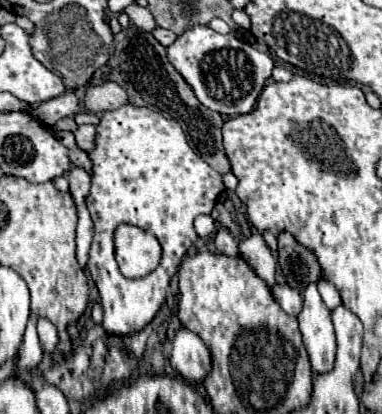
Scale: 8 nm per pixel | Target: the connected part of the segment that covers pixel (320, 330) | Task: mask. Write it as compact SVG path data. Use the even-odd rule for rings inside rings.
M309 284L303 292L303 310L299 312L299 330L307 346L315 372L329 372L335 362L335 332L331 312L323 304L317 284Z

